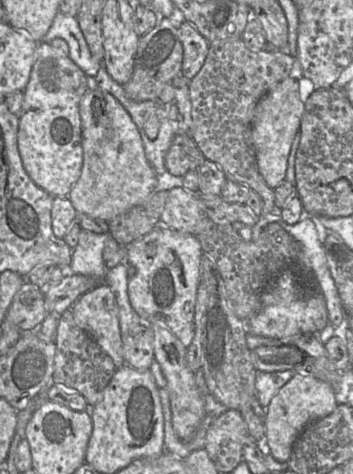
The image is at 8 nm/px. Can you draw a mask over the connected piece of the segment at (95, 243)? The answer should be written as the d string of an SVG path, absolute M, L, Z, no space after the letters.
M81 229L78 244L72 248L70 270L104 282L109 269L105 265L103 250L110 237L109 232L98 234Z

